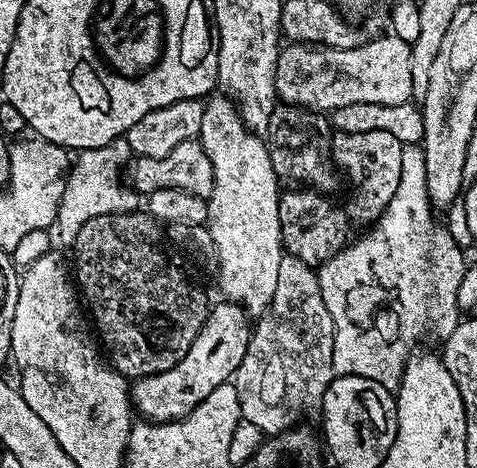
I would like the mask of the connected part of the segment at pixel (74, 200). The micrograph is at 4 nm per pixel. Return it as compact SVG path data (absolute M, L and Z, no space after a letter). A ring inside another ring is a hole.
M122 136L102 148L79 151L65 177L64 192L54 223L53 243L59 249L75 247L82 226L96 216L133 213L141 207L141 195L127 185L121 186L119 178L120 166L128 160L130 162L133 154L131 141Z

